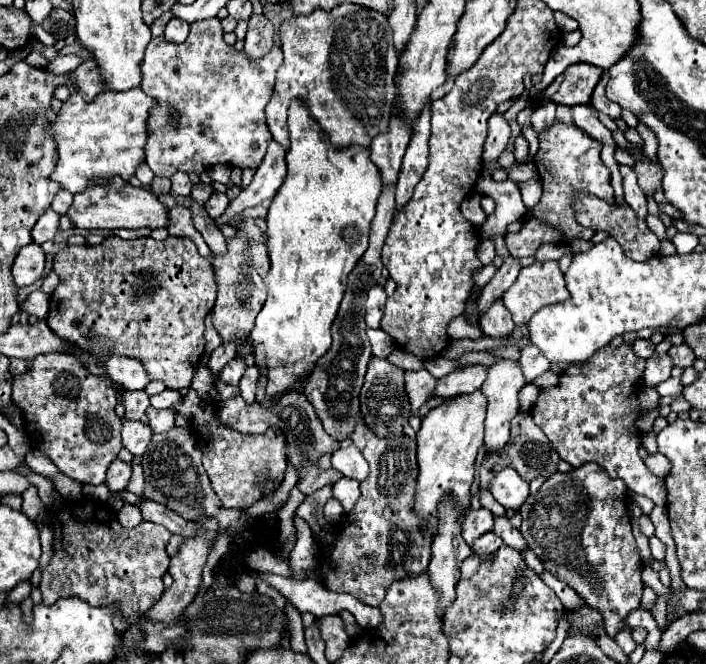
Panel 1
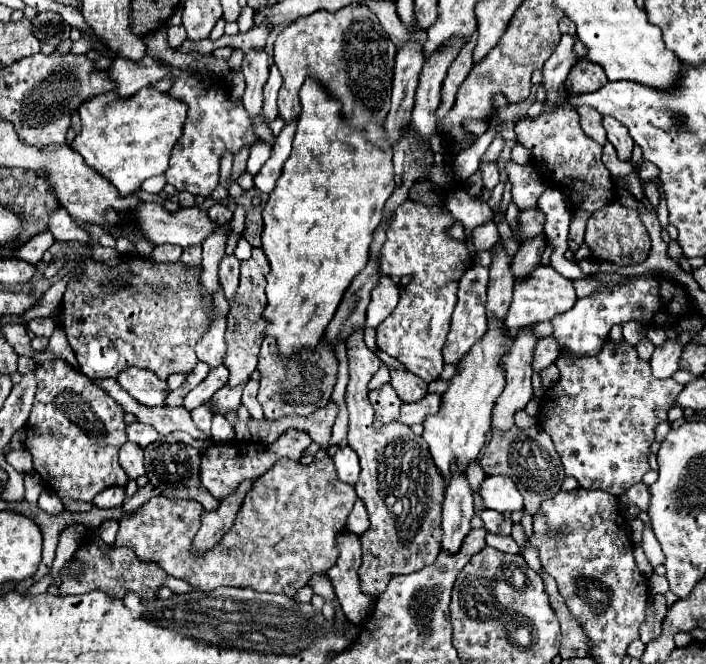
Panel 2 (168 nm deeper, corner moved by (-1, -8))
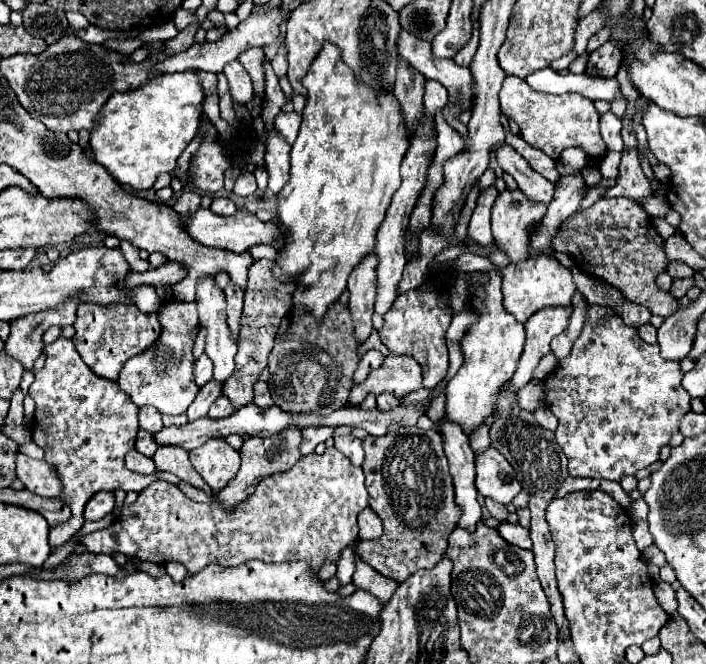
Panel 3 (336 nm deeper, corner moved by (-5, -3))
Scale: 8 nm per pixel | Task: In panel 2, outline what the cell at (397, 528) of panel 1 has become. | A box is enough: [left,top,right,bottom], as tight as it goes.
[345,333,443,597]

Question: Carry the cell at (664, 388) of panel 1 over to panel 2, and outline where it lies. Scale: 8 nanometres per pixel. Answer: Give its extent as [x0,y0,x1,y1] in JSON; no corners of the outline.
[539,341,683,497]

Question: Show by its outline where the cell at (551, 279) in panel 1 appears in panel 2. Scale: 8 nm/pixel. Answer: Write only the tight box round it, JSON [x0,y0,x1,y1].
[505,267,577,329]

